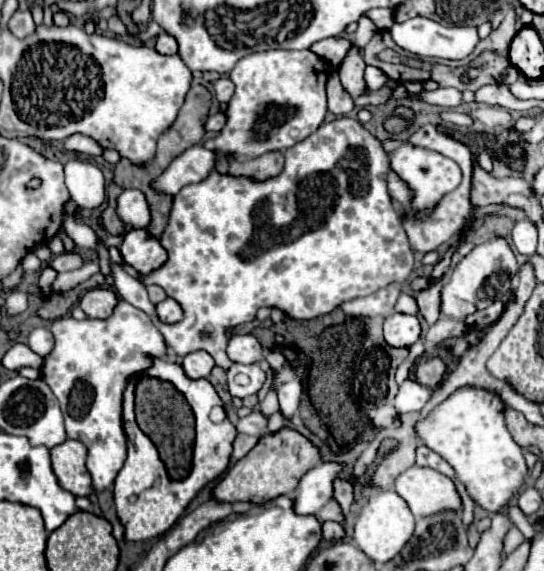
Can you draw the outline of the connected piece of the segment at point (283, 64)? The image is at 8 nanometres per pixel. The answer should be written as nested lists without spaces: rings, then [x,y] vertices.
[[[267,50],[243,56],[231,70],[229,78],[235,82],[237,90],[227,104],[227,124],[213,140],[207,140],[203,144],[207,150],[219,148],[223,152],[241,154],[243,158],[255,158],[269,150],[287,150],[289,146],[313,134],[325,120],[327,114],[325,84],[329,78],[329,68],[311,50]]]

